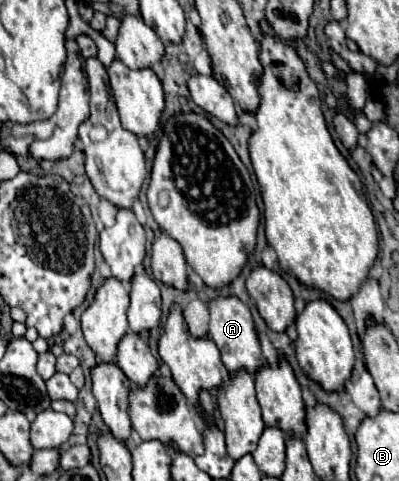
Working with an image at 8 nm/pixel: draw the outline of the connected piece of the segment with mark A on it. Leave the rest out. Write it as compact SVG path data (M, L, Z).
M217 296L209 302L209 338L217 344L219 352L221 352L221 360L225 364L225 368L229 370L237 370L239 366L247 366L247 370L257 372L259 366L265 364L263 356L261 356L261 346L257 340L257 332L253 326L253 318L249 312L249 306L243 304L237 296Z

